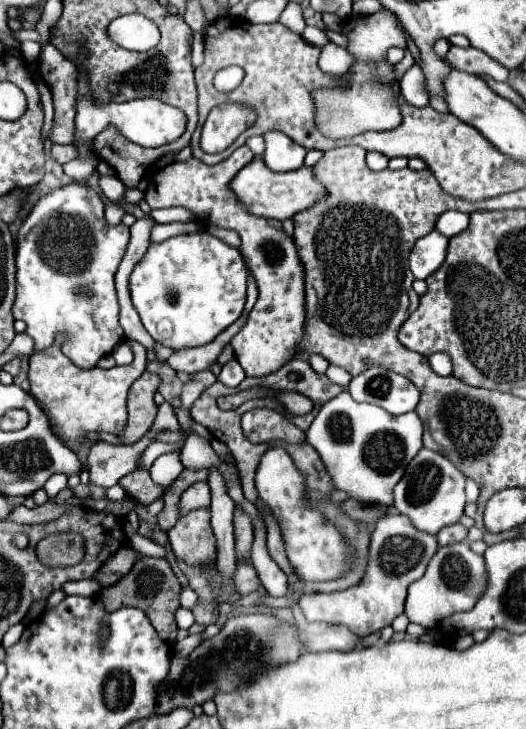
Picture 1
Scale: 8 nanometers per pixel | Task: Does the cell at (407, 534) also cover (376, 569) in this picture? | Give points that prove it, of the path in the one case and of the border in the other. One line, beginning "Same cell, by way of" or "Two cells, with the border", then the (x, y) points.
Same cell, by way of (389, 528), (379, 540), (372, 567)

